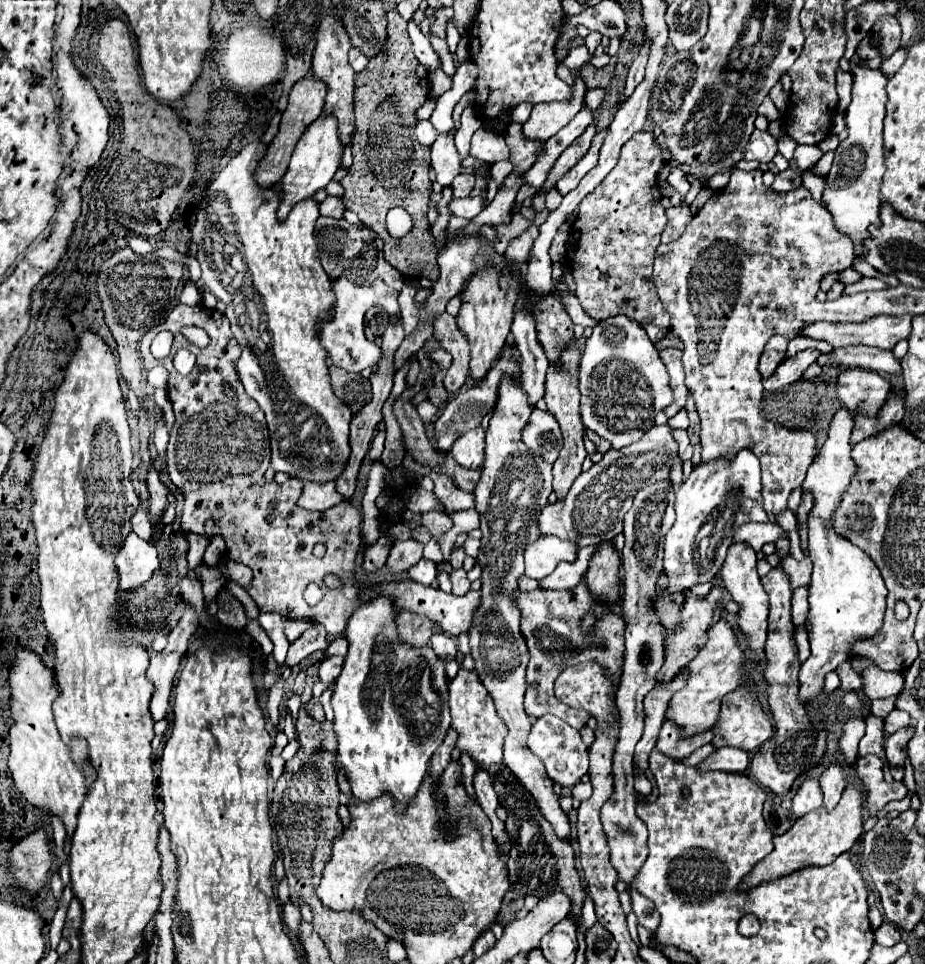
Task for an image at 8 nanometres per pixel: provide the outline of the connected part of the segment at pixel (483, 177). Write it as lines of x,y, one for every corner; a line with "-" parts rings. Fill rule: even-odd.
484,163
482,169
476,169
476,171
474,171
476,181
474,189
469,195
470,197
475,197
481,193
485,183
490,179
490,169
492,169
492,165
490,165
490,163

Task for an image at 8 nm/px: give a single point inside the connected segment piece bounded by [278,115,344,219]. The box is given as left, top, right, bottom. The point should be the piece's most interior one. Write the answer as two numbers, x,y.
318,155

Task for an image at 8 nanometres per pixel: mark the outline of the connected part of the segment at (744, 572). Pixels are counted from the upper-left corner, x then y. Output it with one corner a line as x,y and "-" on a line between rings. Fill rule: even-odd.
740,541
740,543
732,543
728,547
728,555
726,555
726,561
720,569
720,575
724,577
724,589
730,591
732,599
736,603
742,605
740,609
740,629
746,633
748,637
748,643
750,643
750,649
756,651
756,659
762,659
764,657
764,641
766,641
766,617
768,617
768,595
760,583
760,577
758,577
758,571
756,571
756,551

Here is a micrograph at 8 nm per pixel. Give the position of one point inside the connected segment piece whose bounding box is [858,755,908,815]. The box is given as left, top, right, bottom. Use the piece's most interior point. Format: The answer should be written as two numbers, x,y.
878,792

